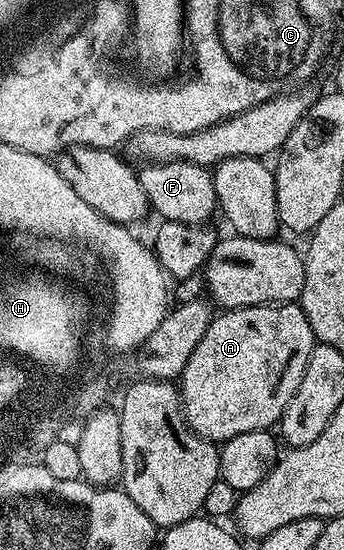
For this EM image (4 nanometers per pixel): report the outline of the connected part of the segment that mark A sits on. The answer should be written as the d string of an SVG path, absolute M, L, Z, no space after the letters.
M300 305L248 306L218 313L209 323L207 332L203 332L203 340L195 344L195 352L191 352L191 360L187 360L187 368L183 368L179 379L185 423L200 438L208 438L214 444L223 444L243 432L276 427L303 380L314 345L311 324L307 324L307 316Z

